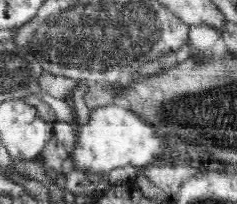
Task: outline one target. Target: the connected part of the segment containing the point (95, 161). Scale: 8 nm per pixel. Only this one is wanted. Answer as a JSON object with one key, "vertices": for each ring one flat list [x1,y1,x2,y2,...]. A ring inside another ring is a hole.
{"vertices":[[112,103,90,111,85,125,77,124,77,145,70,158,75,170,93,171,101,176,108,175,116,167,149,166,169,151,171,149,163,143,163,139,159,139,159,133,144,119]]}

